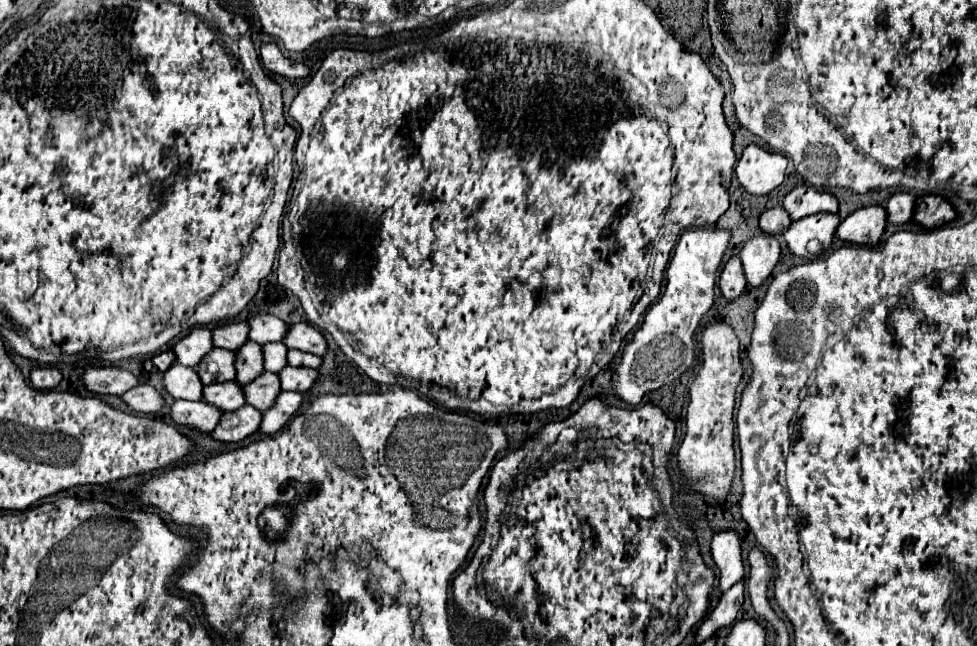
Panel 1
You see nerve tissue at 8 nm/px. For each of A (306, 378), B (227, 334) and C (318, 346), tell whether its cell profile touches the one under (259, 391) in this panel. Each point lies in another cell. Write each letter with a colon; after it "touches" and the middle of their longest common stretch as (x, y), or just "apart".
A: touches (279, 381)
B: apart
C: apart

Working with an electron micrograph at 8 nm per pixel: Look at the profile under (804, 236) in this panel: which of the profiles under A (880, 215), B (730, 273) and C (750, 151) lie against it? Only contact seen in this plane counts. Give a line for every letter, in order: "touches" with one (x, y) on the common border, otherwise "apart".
A: touches (837, 228)
B: apart
C: apart

